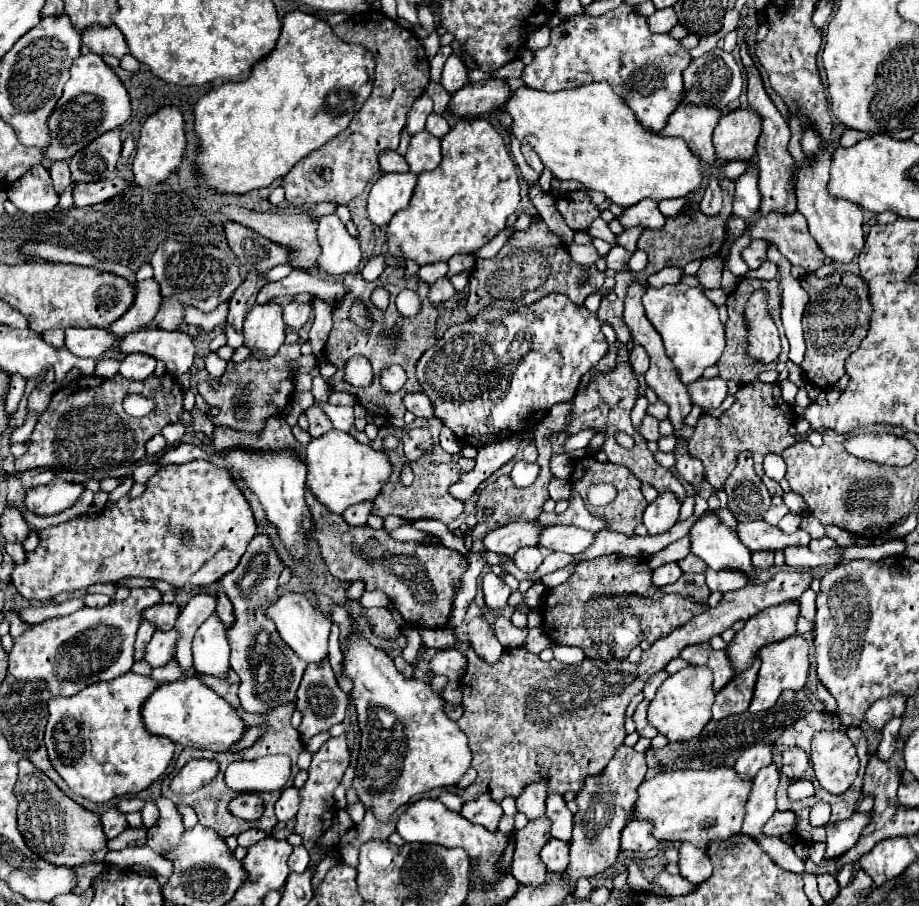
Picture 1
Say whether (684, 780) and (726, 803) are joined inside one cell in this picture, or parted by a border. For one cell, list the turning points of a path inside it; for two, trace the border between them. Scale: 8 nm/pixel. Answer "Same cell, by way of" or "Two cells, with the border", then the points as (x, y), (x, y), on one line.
Same cell, by way of (697, 808)

